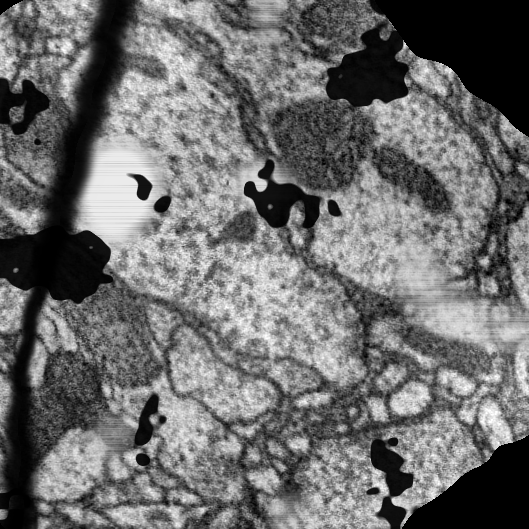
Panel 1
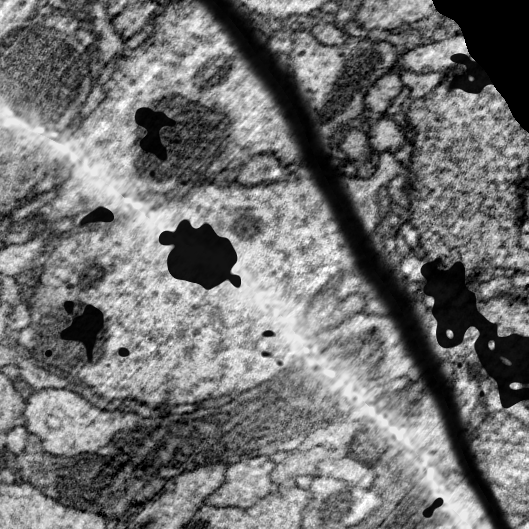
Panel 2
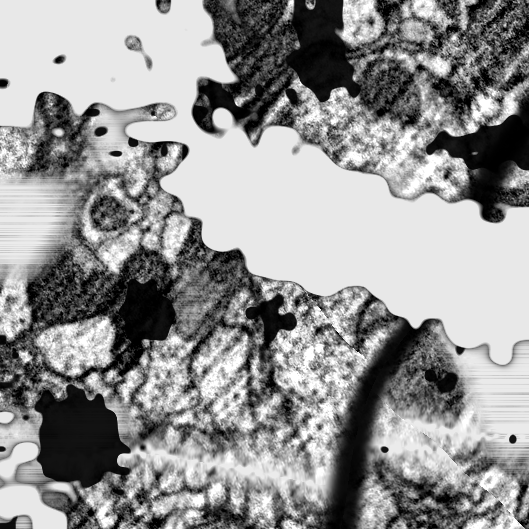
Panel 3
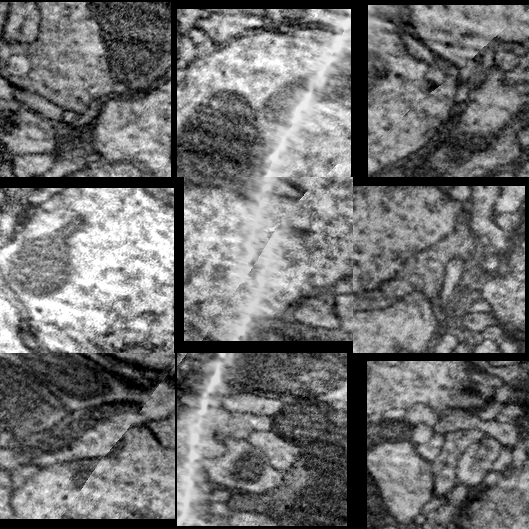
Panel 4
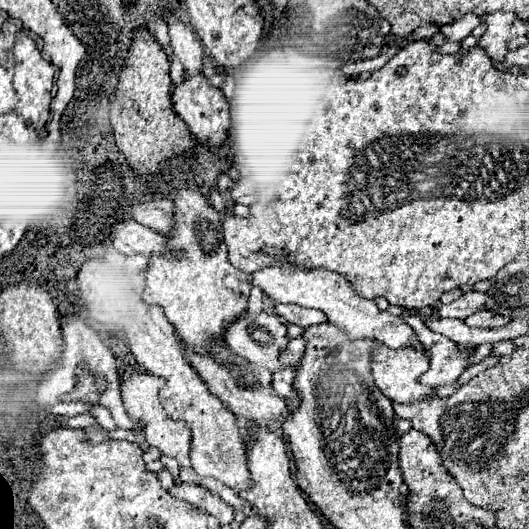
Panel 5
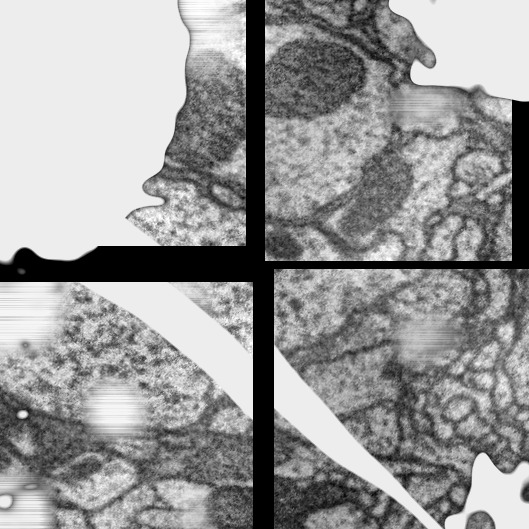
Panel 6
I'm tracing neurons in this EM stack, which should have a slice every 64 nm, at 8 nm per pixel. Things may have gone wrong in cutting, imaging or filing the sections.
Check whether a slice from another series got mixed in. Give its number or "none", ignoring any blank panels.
5

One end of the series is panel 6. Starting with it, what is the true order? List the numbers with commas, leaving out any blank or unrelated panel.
6, 3, 4, 1, 2

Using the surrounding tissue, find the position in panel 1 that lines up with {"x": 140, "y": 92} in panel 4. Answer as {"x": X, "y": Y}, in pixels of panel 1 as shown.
{"x": 310, "y": 47}

